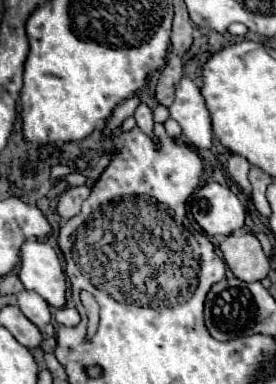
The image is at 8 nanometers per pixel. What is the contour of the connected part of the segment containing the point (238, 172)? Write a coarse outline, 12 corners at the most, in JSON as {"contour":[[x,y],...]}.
{"contour":[[237,154],[229,156],[227,172],[241,192],[251,198],[247,180],[251,164]]}

